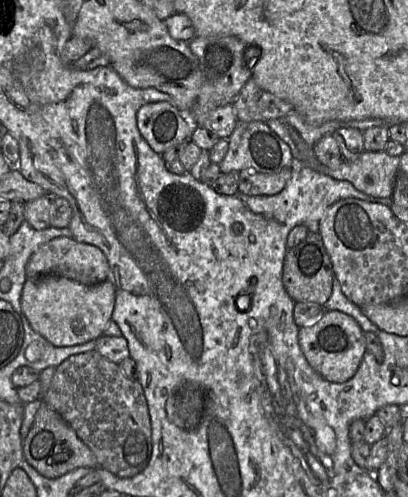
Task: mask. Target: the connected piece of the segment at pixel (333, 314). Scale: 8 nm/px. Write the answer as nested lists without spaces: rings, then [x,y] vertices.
[[[330,310],[325,311],[323,316],[311,325],[300,327],[298,341],[307,362],[315,372],[330,382],[342,383],[356,374],[367,351],[364,333],[351,316],[337,310]]]

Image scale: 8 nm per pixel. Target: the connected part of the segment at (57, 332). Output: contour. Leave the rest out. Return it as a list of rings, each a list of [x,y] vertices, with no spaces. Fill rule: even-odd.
[[[59,275],[28,278],[21,293],[21,310],[32,329],[57,347],[84,344],[100,338],[111,320],[116,290],[105,280],[85,285]]]

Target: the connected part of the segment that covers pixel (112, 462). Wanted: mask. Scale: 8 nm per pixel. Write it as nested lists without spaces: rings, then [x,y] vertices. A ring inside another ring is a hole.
[[[96,350],[75,354],[56,367],[51,384],[42,400],[55,410],[90,448],[98,467],[120,478],[130,478],[142,472],[152,455],[152,430],[147,400],[138,380],[124,375],[119,364],[103,357]]]

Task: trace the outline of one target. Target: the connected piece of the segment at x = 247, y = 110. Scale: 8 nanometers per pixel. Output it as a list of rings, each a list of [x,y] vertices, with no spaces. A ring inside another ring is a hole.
[[[253,79],[246,82],[233,102],[238,122],[260,121],[286,117],[293,106],[261,89]]]

